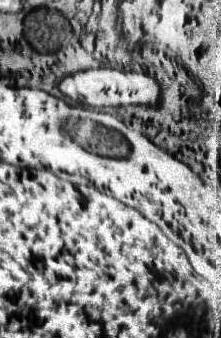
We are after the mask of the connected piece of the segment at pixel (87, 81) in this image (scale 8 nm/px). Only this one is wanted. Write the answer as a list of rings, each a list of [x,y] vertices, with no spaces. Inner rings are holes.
[[[97,68],[97,70],[83,70],[77,74],[69,74],[59,82],[59,90],[63,96],[81,102],[83,106],[91,108],[103,108],[109,106],[105,102],[117,102],[117,104],[157,104],[161,96],[161,86],[151,76],[139,74],[139,72],[119,72],[113,68]]]

